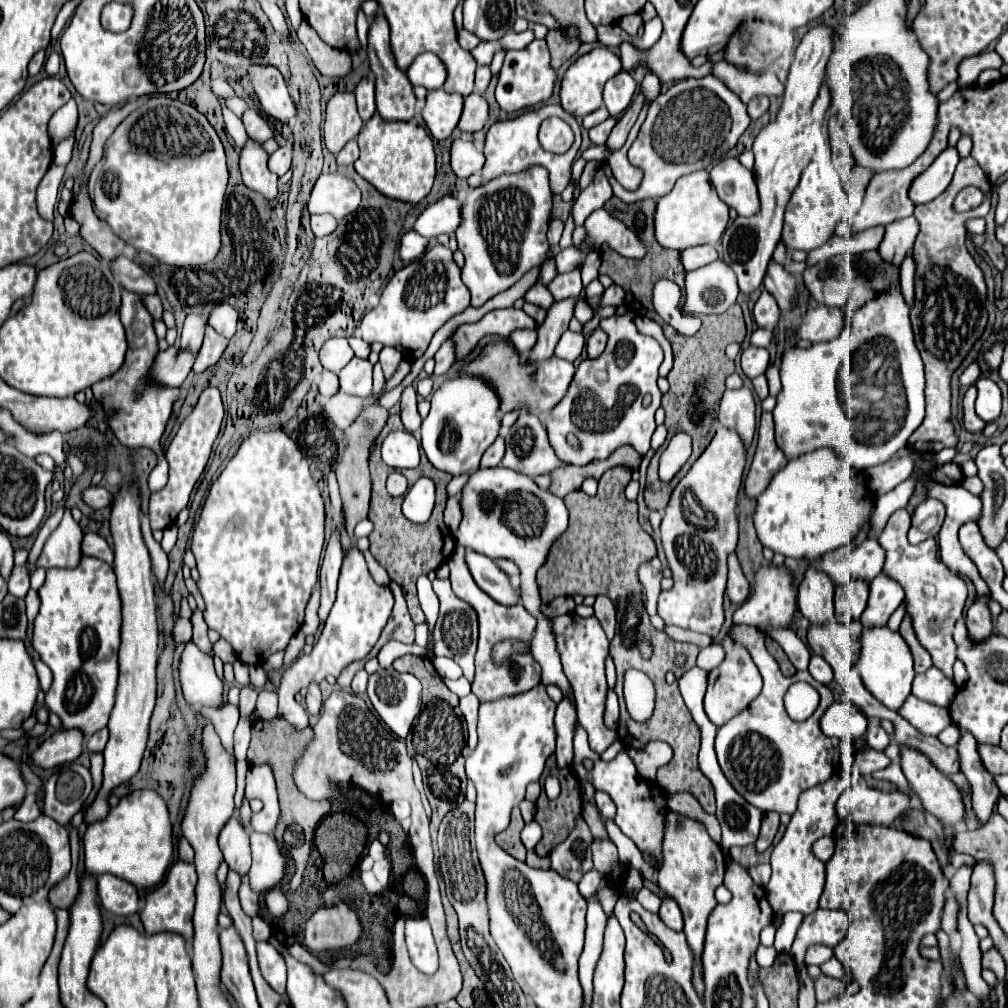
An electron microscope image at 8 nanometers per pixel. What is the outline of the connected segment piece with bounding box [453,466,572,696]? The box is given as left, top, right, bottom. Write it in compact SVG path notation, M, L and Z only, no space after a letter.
M502 466L478 470L476 474L470 476L462 492L464 492L464 502L462 502L464 518L460 522L460 528L453 533L456 545L466 546L466 549L480 552L492 560L502 560L502 558L512 560L520 568L522 604L538 620L538 628L532 638L532 656L542 666L542 682L544 684L554 682L562 688L564 694L570 696L572 690L562 672L560 654L556 650L556 636L550 626L552 622L542 612L544 604L536 582L536 572L546 564L552 544L568 528L569 514L562 498L542 490L530 476Z

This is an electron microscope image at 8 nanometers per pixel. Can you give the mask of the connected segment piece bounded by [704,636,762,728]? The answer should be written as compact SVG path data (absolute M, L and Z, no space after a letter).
M728 636L722 640L722 644L726 648L726 658L716 668L716 672L710 672L708 692L704 698L704 710L718 728L722 724L726 724L730 718L734 718L738 712L742 712L742 708L746 708L750 704L750 700L754 700L762 690L762 676L760 676L756 664L752 662L750 654L742 646L734 644Z

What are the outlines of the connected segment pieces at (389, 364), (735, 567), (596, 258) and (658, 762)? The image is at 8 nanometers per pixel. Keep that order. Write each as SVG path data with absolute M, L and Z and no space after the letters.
M384 348L382 352L380 352L380 364L382 364L382 370L384 370L384 376L390 380L390 376L398 370L398 366L400 366L400 362L402 362L402 354L396 350L396 348Z
M730 554L728 556L728 590L726 594L730 596L732 602L744 602L746 596L750 596L750 582L746 580L742 568L740 568L740 562L738 562L738 556L736 554Z
M590 252L583 263L581 270L581 279L583 286L586 287L592 280L599 277L599 267L601 257L599 252Z
M650 742L644 750L630 750L630 756L644 780L656 780L656 768L670 762L673 751L665 742Z

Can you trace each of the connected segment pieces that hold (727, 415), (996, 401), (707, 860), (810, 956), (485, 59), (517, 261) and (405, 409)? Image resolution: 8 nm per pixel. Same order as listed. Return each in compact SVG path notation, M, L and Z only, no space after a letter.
M748 386L726 390L720 402L720 424L734 428L748 446L754 436L754 392Z
M980 378L976 382L978 398L976 398L976 413L986 423L992 422L1002 412L1002 393L1000 388L990 378Z
M668 812L666 816L666 828L664 828L664 840L662 840L662 868L658 870L658 884L668 892L676 904L680 906L684 914L684 934L688 938L690 948L696 954L696 968L694 968L694 986L698 994L702 996L704 984L702 984L702 964L700 964L700 954L702 954L702 944L704 944L704 934L706 934L706 920L710 912L716 908L716 898L714 890L722 884L724 880L724 854L722 858L716 856L716 852L722 852L720 846L708 836L706 826L698 820L690 820L688 816L680 812Z
M816 944L816 946L810 946L808 948L808 952L806 952L806 964L820 966L820 964L828 962L832 956L834 956L834 950L832 948L826 948L826 946Z
M480 42L474 50L472 50L472 56L476 58L476 62L482 66L482 64L490 64L492 62L492 58L494 58L494 52L496 52L496 48L494 48L494 44L490 44L490 42Z
M532 168L530 172L520 172L520 174L514 174L514 176L500 176L498 180L490 180L486 182L484 186L480 188L474 188L468 196L466 196L466 214L462 212L462 228L458 228L456 232L456 240L458 240L458 250L462 250L464 258L466 258L466 264L462 268L462 282L466 284L466 288L470 290L472 294L472 302L470 306L474 308L480 308L484 302L488 302L492 296L508 290L510 286L514 286L528 270L536 268L536 266L542 266L544 260L548 258L548 250L550 250L550 244L546 240L546 232L548 232L548 220L550 220L550 210L552 210L552 192L548 188L548 172L544 168Z
M408 386L402 394L402 424L408 432L416 432L422 424L422 418L416 408L416 390Z

